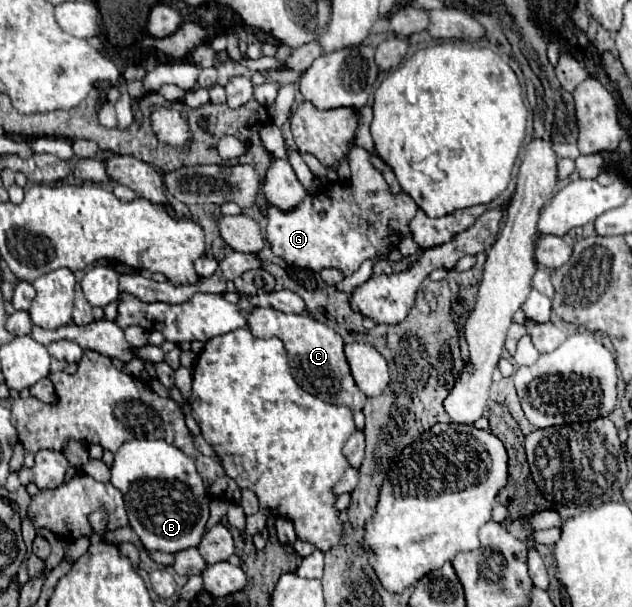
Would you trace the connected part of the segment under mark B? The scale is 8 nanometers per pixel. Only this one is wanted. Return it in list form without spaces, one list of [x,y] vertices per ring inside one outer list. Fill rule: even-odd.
[[[164,439],[126,441],[112,463],[112,485],[122,489],[130,527],[148,551],[178,553],[198,547],[210,517],[210,499],[192,457]]]

